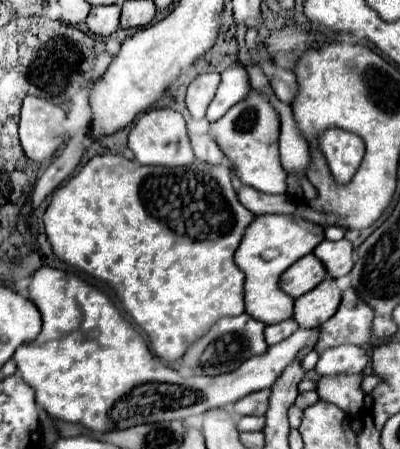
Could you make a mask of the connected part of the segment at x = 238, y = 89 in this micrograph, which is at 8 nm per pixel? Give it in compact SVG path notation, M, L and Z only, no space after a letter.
M238 62L232 68L222 72L222 82L218 86L218 92L212 100L212 104L208 106L208 114L206 118L210 122L218 120L222 114L228 112L228 108L232 108L232 104L246 100L246 96L250 94L250 80L248 80L248 72L246 68Z

